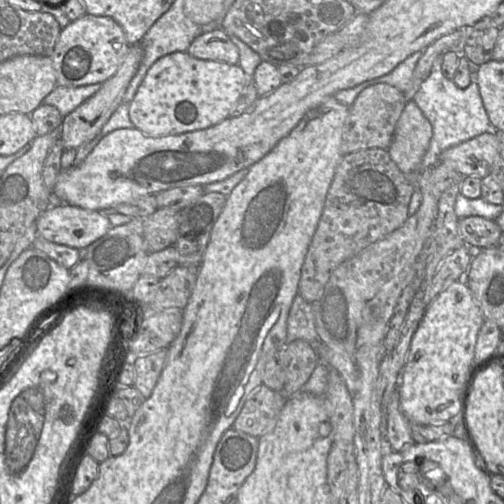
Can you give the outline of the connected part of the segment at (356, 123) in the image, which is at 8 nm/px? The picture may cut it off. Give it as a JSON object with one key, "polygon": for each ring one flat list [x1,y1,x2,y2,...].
{"polygon":[[378,83,365,88,349,107,342,133,342,154,347,155,368,148,388,149,406,103,404,92,389,84]]}

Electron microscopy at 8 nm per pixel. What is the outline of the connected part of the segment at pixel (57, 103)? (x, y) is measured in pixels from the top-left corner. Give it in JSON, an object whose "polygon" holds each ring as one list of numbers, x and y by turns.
{"polygon":[[102,83,83,86,62,86,57,84,52,92,43,99,42,104,54,106,65,117,93,96,101,85]]}

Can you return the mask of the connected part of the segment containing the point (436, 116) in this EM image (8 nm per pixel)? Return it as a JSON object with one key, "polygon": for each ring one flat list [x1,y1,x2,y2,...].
{"polygon":[[443,55,433,61,429,76,421,83,412,100,416,103,432,126,433,135,420,165,420,174,439,163,441,153,453,146,468,141,492,129,487,112,480,96,476,81,477,65,469,62,471,83,465,89,444,77,442,73]]}

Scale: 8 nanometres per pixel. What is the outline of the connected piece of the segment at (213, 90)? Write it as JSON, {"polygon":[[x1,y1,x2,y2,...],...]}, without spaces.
{"polygon":[[187,51,173,52,150,67,129,103,129,117,136,129,150,137,206,129,232,116,249,82,252,79,238,64,197,59]]}

